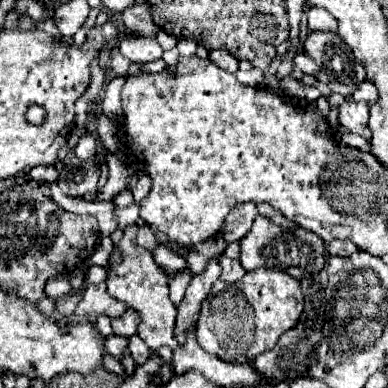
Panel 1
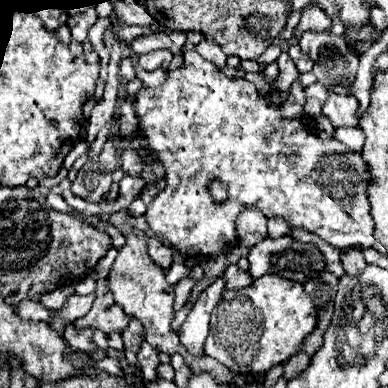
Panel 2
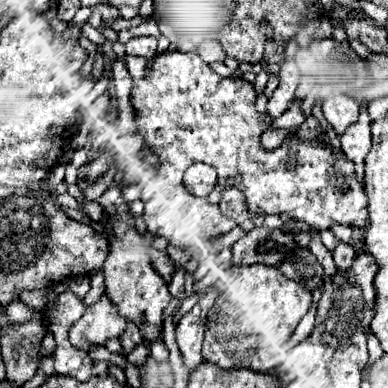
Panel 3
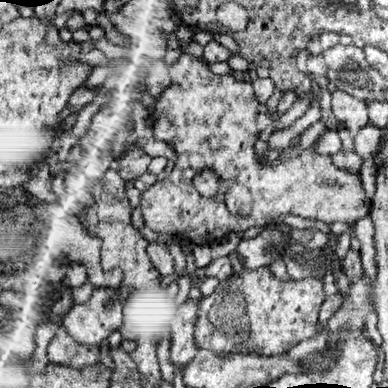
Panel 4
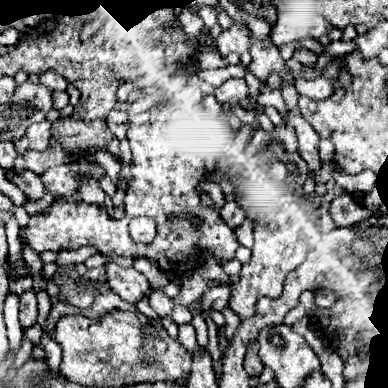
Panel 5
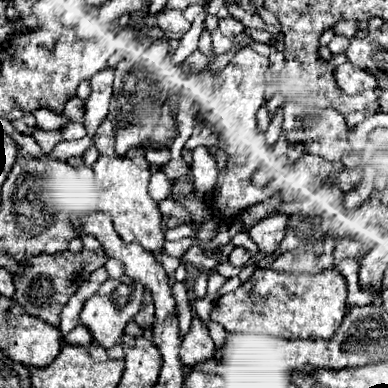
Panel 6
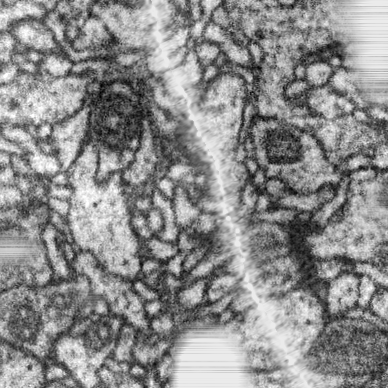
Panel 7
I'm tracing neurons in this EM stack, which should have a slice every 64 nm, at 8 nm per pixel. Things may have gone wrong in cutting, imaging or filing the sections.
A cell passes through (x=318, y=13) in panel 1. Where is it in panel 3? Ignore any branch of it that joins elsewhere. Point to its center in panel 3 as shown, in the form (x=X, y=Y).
(x=323, y=29)

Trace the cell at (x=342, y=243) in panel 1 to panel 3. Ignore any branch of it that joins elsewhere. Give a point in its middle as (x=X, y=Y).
(x=344, y=254)

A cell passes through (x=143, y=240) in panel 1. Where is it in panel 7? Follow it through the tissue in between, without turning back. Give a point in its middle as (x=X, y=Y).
(x=193, y=298)

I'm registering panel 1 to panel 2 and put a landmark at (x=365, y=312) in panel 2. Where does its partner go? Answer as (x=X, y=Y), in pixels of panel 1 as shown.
(x=356, y=305)

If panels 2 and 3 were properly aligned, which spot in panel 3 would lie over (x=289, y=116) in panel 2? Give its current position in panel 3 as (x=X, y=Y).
(x=292, y=116)

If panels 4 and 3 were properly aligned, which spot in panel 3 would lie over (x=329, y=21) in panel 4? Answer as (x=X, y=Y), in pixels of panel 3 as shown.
(x=321, y=20)

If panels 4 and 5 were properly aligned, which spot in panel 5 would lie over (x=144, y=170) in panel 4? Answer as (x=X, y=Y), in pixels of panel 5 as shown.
(x=236, y=200)

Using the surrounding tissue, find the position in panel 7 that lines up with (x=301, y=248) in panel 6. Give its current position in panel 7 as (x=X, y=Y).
(x=273, y=264)

